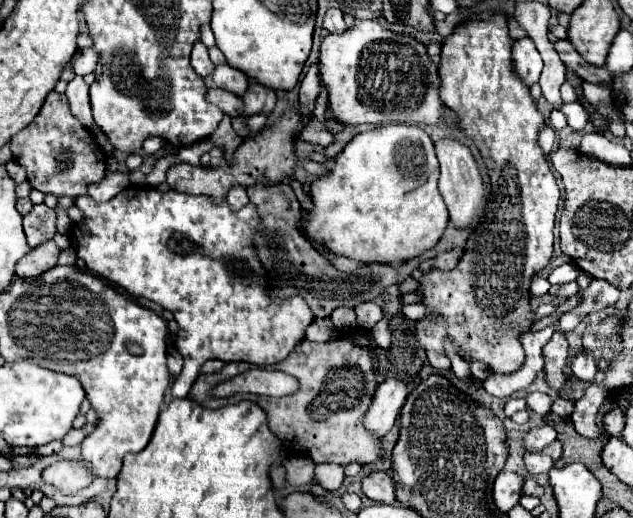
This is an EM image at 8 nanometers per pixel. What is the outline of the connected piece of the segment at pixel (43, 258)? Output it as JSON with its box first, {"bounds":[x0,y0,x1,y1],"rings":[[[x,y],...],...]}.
{"bounds":[16,240,60,278],"rings":[[[46,240],[42,246],[32,248],[30,254],[26,254],[26,258],[22,258],[18,262],[16,276],[20,276],[20,278],[38,276],[38,274],[54,268],[58,264],[58,256],[60,256],[60,248],[56,246],[56,242]]]}

